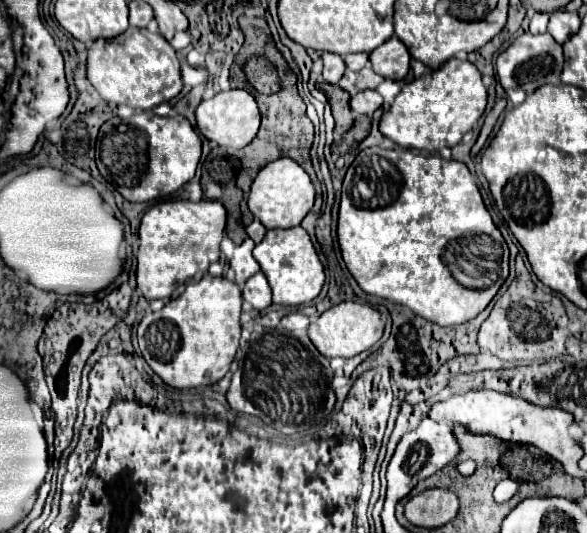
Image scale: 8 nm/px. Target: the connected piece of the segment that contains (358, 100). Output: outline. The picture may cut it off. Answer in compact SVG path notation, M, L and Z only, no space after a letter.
M371 89L351 97L351 109L355 115L373 115L381 105L383 105L383 97Z

